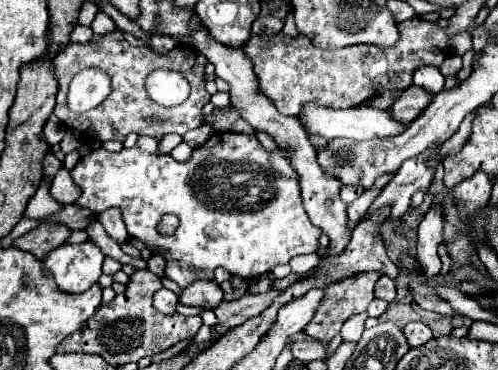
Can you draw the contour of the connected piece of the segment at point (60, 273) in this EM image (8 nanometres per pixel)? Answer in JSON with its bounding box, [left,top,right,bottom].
[44,241,104,293]

